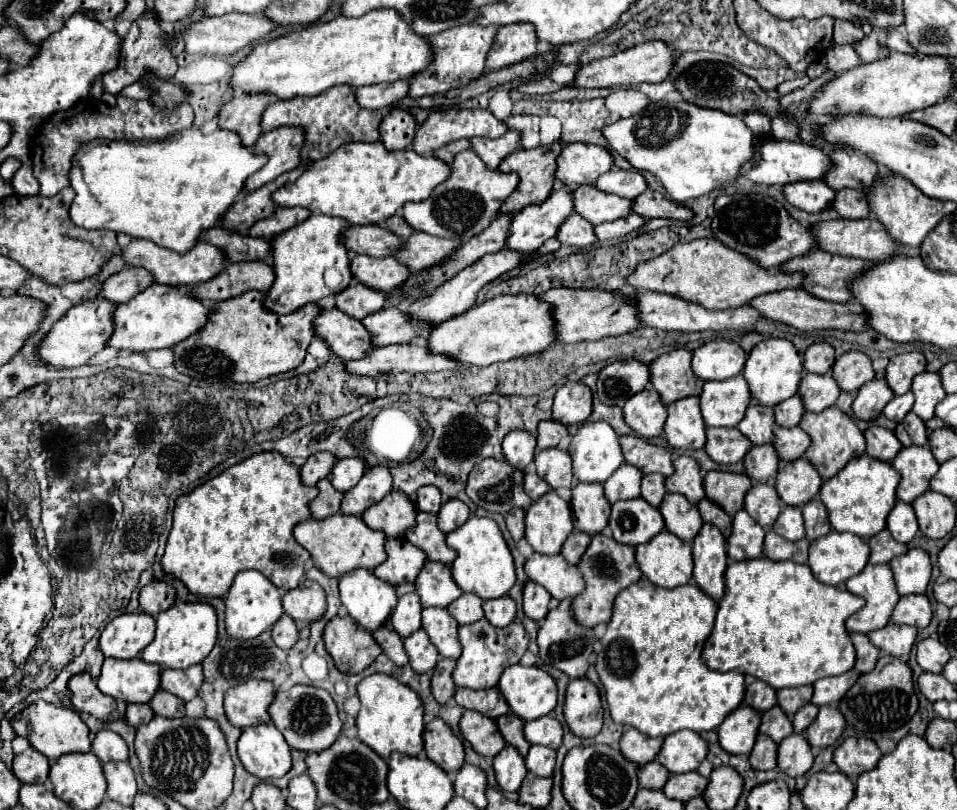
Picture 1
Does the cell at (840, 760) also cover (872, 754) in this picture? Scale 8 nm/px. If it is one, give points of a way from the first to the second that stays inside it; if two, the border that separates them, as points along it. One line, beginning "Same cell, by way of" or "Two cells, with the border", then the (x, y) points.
Same cell, by way of (841, 761), (857, 757)

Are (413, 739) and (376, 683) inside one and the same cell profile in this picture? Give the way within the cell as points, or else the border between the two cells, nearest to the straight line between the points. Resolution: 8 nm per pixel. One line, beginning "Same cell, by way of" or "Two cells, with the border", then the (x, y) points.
Same cell, by way of (398, 710)

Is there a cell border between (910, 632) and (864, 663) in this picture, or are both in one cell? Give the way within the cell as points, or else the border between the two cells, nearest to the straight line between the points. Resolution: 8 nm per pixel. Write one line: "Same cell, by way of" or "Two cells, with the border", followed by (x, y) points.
Two cells, with the border (868, 635), (871, 644), (874, 644), (877, 648), (879, 648), (881, 654)

